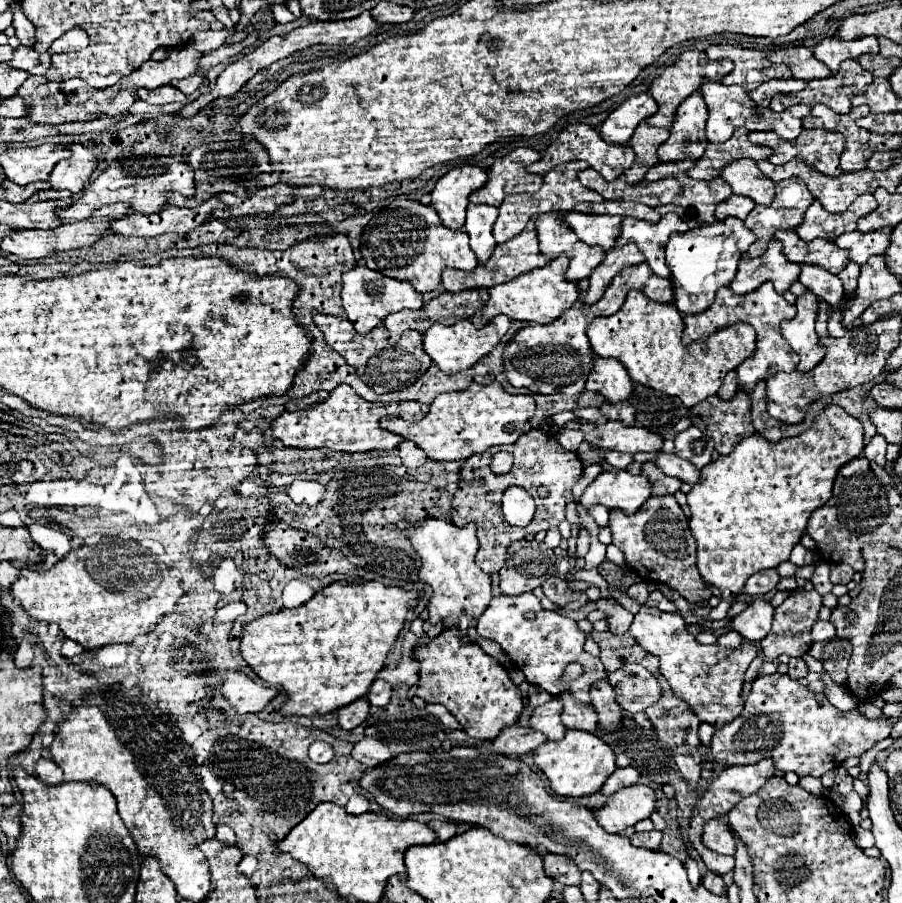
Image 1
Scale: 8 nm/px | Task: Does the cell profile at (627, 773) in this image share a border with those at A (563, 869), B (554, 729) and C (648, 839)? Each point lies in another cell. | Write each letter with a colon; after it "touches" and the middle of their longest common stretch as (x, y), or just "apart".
A: apart
B: apart
C: apart

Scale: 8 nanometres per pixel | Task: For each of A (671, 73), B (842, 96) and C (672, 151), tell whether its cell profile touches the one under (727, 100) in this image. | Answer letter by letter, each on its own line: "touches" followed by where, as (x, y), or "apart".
A: touches (709, 79)
B: touches (788, 107)
C: touches (707, 114)

